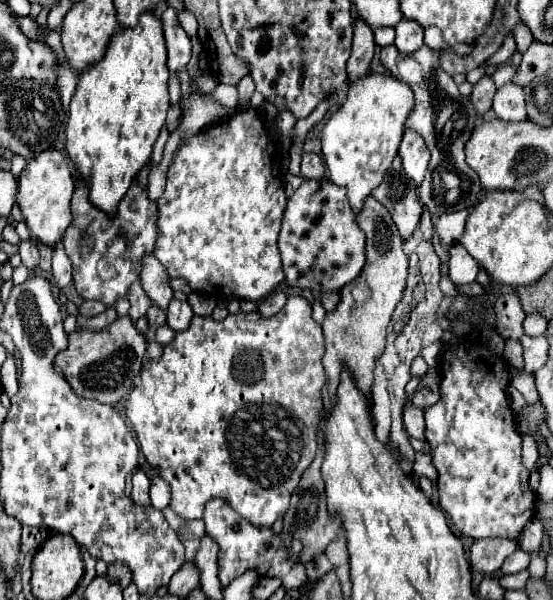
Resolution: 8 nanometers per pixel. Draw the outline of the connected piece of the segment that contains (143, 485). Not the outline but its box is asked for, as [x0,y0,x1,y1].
[132,469,150,505]

